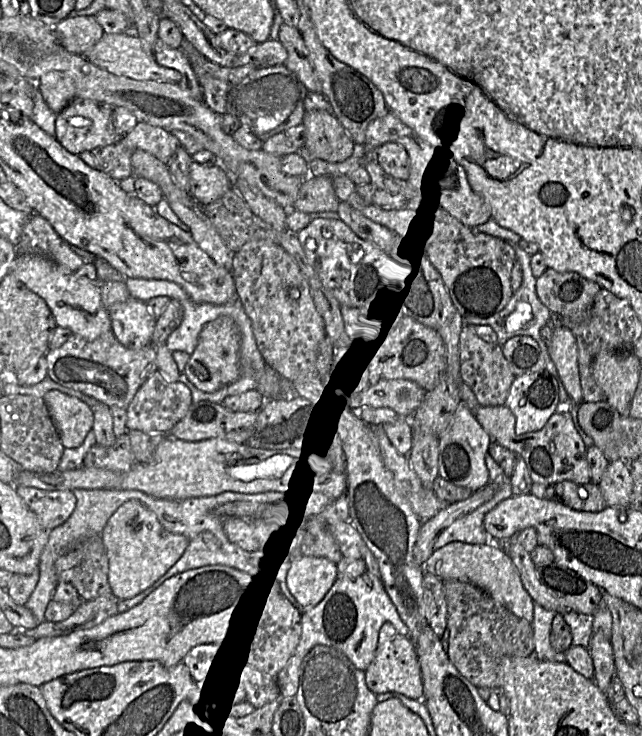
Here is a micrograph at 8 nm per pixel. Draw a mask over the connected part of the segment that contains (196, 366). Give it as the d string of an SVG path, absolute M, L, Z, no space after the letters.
M219 316L208 322L202 329L197 346L183 372L197 389L206 393L215 392L240 377L239 348L240 338L235 321L228 316Z

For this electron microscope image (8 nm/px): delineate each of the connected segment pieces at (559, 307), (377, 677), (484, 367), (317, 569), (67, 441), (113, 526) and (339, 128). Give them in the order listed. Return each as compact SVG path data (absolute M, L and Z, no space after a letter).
M548 268L536 281L536 293L562 326L571 328L587 319L601 288L576 272Z
M389 622L384 623L380 629L375 657L365 671L365 681L375 695L397 692L413 700L423 699L421 666L415 645L409 637L399 634Z
M464 325L459 339L460 373L466 383L475 394L481 406L502 406L508 398L515 375L512 373L506 360L502 346L484 341Z
M303 556L294 562L289 589L304 611L319 604L337 579L337 564L323 558Z
M51 390L42 397L65 448L79 447L93 427L93 410L83 401Z
M138 500L123 503L100 534L109 561L108 582L119 600L135 597L152 587L181 558L189 540L163 528L156 515Z
M330 110L305 111L305 143L300 153L305 159L343 162L354 150L354 141Z

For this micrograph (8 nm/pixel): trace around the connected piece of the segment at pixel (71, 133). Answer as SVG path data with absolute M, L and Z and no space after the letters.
M75 97L57 115L55 138L64 149L79 155L122 139L100 107L100 104L92 100Z

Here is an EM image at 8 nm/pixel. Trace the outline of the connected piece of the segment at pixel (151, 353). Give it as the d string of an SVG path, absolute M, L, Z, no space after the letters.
M112 330L101 334L92 341L72 334L61 347L49 349L45 354L45 358L47 360L47 377L55 383L79 391L108 407L124 409L129 406L137 390L145 380L157 370L156 350L153 345L150 344L141 349L129 349L117 340Z

